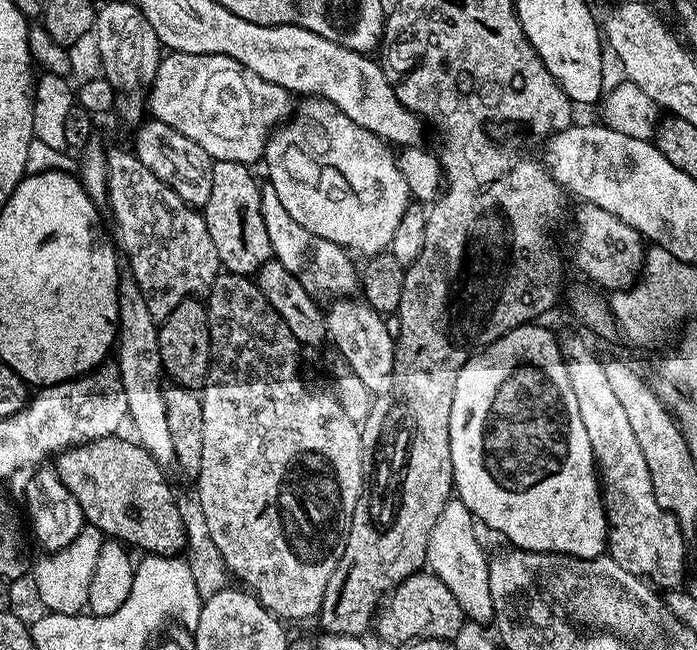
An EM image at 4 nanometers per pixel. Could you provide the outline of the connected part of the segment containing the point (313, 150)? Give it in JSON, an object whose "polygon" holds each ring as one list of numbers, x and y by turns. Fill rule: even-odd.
{"polygon":[[304,98,295,105,291,119,268,139,262,164,268,167,267,183,274,186,274,194,278,194,286,214,298,226,306,226,310,234,326,238,345,250,361,252,364,258,391,245,394,229,402,222,402,214,410,203,406,178,402,178,402,170,396,165,393,149,370,130,350,122,338,106,319,98]]}

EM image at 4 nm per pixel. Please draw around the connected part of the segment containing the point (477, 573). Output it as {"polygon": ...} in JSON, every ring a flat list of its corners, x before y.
{"polygon":[[459,498,449,500,442,514,438,514,434,530,430,530,426,546,426,568,444,583,454,598,458,598,458,606,462,606,469,621,487,625,493,619,494,610,494,602,490,598,489,557,484,556,484,548,476,537,476,528,478,524,471,510]]}

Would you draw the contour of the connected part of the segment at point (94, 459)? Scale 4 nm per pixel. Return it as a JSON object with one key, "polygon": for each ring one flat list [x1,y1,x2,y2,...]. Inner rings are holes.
{"polygon":[[117,434,68,448,55,457,54,467,62,486,74,494,87,523,93,524,105,537,115,538,125,546,141,548,141,553,153,556,174,556,185,551,185,535,179,518,177,495,172,494,164,478,162,466,135,439,123,440]]}

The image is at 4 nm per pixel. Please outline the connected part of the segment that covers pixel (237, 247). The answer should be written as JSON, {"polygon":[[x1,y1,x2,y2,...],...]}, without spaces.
{"polygon":[[215,161,210,198,206,198,202,209,206,230,210,230,214,250,218,250,221,269,246,277,259,272,267,260,273,259,270,234,266,234,266,221,262,219,261,185,256,184,252,171,249,165,242,162]]}

